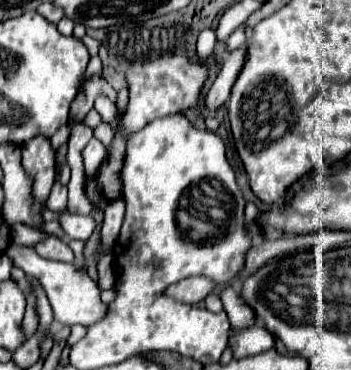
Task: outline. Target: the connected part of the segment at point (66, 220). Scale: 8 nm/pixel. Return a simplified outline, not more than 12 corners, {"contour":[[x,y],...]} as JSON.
{"contour":[[64,211],[58,221],[68,237],[86,241],[94,231],[92,215]]}

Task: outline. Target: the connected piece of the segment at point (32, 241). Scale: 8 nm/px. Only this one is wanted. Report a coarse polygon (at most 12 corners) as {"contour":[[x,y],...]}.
{"contour":[[17,223],[11,226],[16,244],[34,246],[50,233]]}

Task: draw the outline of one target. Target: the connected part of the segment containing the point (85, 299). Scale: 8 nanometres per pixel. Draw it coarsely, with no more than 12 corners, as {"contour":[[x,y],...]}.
{"contour":[[10,245],[14,265],[40,279],[54,319],[94,325],[108,313],[74,263]]}

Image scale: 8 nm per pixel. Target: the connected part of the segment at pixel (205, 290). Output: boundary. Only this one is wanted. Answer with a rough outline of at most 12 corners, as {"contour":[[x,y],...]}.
{"contour":[[186,277],[166,287],[180,303],[198,303],[216,287],[206,277]]}

